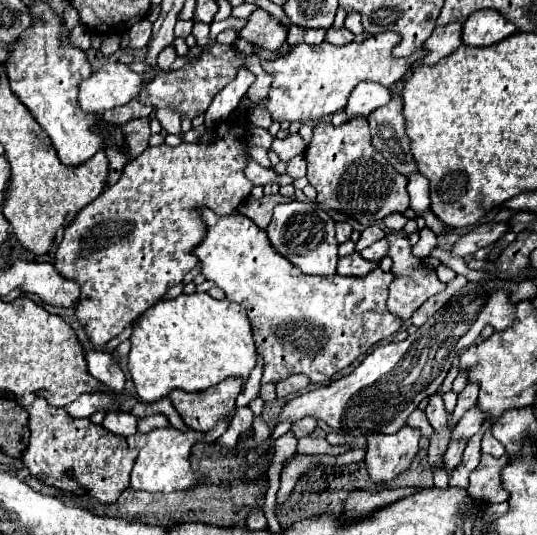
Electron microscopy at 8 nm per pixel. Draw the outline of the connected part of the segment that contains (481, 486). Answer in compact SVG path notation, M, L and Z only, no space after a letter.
M483 455L481 463L469 475L469 495L481 503L501 503L509 499L509 491L501 483L501 471L511 461L509 455L499 459Z

